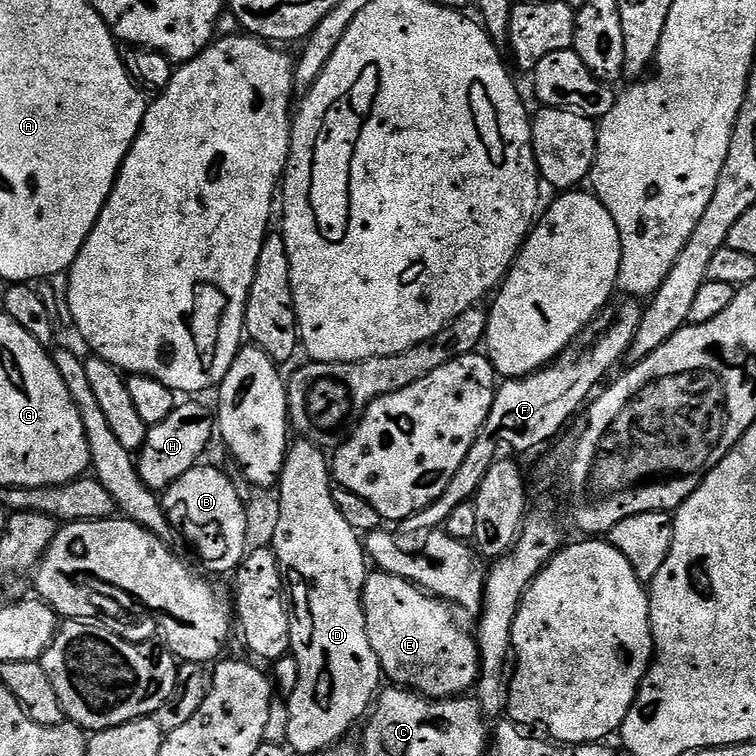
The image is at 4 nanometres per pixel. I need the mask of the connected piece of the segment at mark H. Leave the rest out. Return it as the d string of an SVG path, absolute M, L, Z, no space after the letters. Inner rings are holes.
M184 402L177 403L176 409L172 411L170 414L170 418L166 418L166 422L158 422L157 424L151 425L148 429L148 440L145 442L144 447L140 449L138 453L138 467L140 470L140 477L146 482L146 486L153 490L166 490L169 486L171 486L174 481L178 478L182 478L182 474L186 474L190 471L191 468L197 467L201 463L200 460L204 456L204 451L208 448L208 443L211 442L212 436L214 440L214 433L217 431L218 424L217 421L214 419L213 413L212 416L210 413L207 412L206 409L203 408L200 404L184 404Z

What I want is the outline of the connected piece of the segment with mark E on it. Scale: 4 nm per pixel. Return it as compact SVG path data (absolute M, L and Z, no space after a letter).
M379 570L373 571L369 575L368 580L364 584L364 613L366 614L366 630L370 634L370 644L374 646L374 650L378 654L380 659L380 671L385 677L388 676L393 685L403 686L411 691L419 692L421 696L429 697L433 700L446 700L449 698L460 698L465 695L464 692L467 688L475 689L477 687L480 678L480 646L479 643L474 639L468 632L464 632L462 625L456 621L453 605L449 604L448 601L440 599L439 596L431 595L424 591L423 588L417 588L416 585L411 584L406 578L398 578L394 574L389 572L381 572Z

